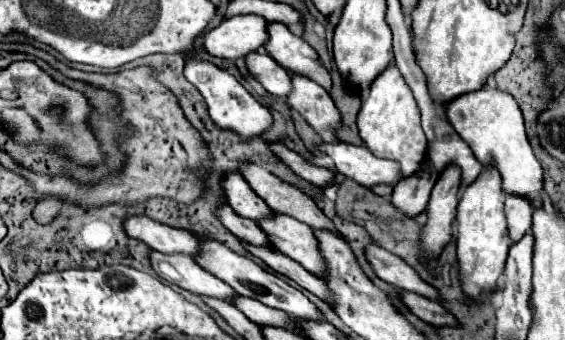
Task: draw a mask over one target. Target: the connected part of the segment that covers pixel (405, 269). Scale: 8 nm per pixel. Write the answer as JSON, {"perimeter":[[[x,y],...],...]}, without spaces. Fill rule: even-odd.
{"perimeter":[[[370,244],[366,250],[366,260],[370,262],[374,274],[388,282],[388,284],[394,284],[402,290],[408,290],[408,292],[416,292],[416,294],[422,294],[426,298],[438,298],[438,292],[436,288],[428,286],[426,282],[422,282],[422,278],[398,256],[394,256],[392,252],[376,246],[376,244]]]}

